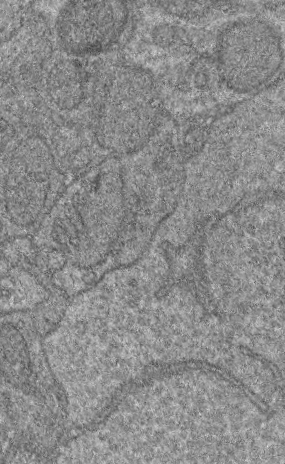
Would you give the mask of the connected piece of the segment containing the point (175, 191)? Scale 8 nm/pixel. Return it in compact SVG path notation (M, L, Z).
M162 114L157 119L152 134L141 148L118 156L121 164L124 220L110 252L119 266L129 266L140 258L160 222L174 211L183 189L186 157L179 144L178 126L167 114Z

